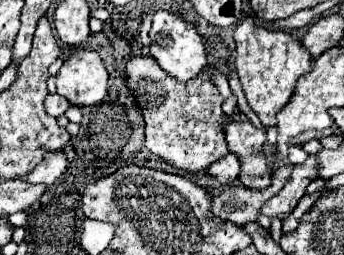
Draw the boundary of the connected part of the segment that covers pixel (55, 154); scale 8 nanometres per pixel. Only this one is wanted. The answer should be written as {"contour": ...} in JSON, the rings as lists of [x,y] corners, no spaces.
{"contour":[[[51,151],[49,155],[45,155],[45,159],[27,175],[17,178],[27,183],[43,183],[43,185],[51,185],[55,183],[55,179],[59,179],[67,169],[67,159],[63,151]]]}

